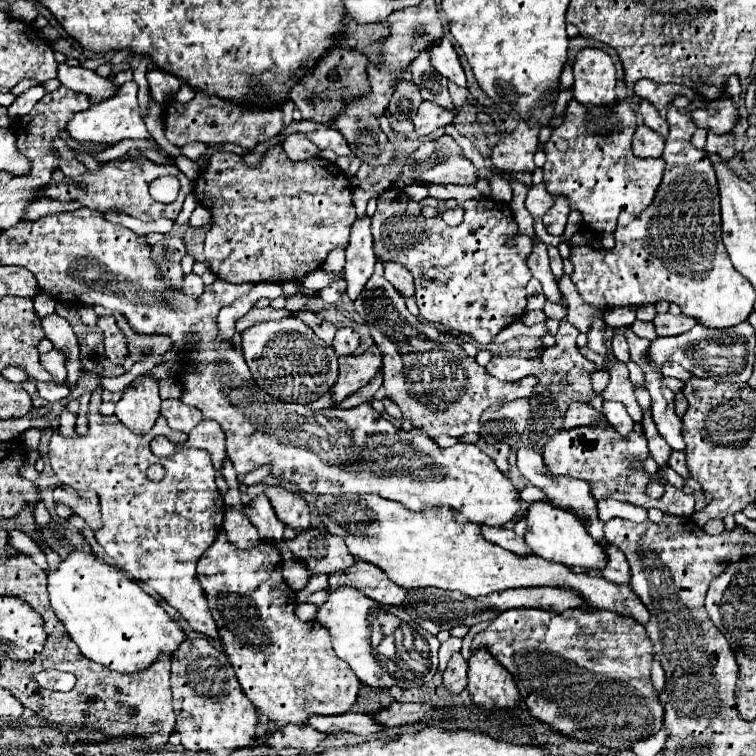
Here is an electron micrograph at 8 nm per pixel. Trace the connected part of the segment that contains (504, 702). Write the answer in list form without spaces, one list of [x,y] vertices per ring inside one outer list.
[[[484,647],[468,661],[468,693],[482,707],[508,709],[520,703],[514,677]]]

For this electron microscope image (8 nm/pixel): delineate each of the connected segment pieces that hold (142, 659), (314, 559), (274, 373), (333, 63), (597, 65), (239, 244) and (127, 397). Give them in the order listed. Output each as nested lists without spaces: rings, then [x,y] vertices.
[[[68,551],[58,569],[48,569],[46,575],[56,617],[64,623],[80,651],[100,665],[120,673],[142,671],[156,661],[158,653],[172,655],[186,639],[180,625],[166,615],[154,597],[144,593],[138,583],[126,579],[120,569],[104,563],[90,551]]]
[[[306,529],[300,531],[294,539],[284,541],[288,549],[306,561],[312,573],[332,573],[332,571],[346,571],[354,559],[346,549],[342,537],[328,533],[326,529]]]
[[[300,319],[264,321],[242,331],[242,353],[256,385],[278,401],[312,403],[336,383],[338,355]]]
[[[330,47],[312,67],[310,73],[306,73],[302,79],[296,81],[296,85],[290,91],[290,99],[296,103],[296,107],[302,113],[302,119],[318,121],[318,123],[330,123],[334,115],[342,111],[342,105],[346,99],[362,95],[368,91],[368,75],[366,75],[366,55],[354,49],[338,49]]]
[[[580,49],[574,61],[574,99],[592,105],[612,105],[616,101],[616,67],[604,49]]]
[[[280,145],[268,149],[260,167],[250,169],[242,157],[228,151],[218,151],[210,157],[210,165],[196,181],[196,199],[212,213],[212,227],[204,239],[204,255],[210,271],[230,283],[264,281],[286,283],[298,281],[326,261],[334,247],[348,243],[352,219],[356,211],[352,205],[352,191],[346,175],[328,159],[312,157],[306,161],[290,161]]]
[[[150,373],[138,375],[116,403],[116,417],[132,431],[144,433],[160,415],[158,379]]]

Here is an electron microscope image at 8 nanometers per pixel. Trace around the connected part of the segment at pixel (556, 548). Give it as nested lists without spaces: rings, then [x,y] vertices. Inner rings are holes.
[[[548,501],[530,503],[528,515],[526,515],[524,541],[542,559],[556,561],[556,563],[562,563],[566,567],[578,565],[578,567],[586,567],[586,569],[602,569],[606,565],[606,555],[604,555],[602,545],[586,533],[580,519],[576,515],[564,511],[564,509],[554,507]]]

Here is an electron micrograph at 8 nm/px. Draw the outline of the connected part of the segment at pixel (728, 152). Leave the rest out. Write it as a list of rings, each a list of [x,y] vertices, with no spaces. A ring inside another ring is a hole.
[[[708,131],[708,143],[704,149],[708,153],[718,153],[724,161],[728,161],[736,155],[734,143],[736,143],[734,133],[712,133],[712,131]]]

